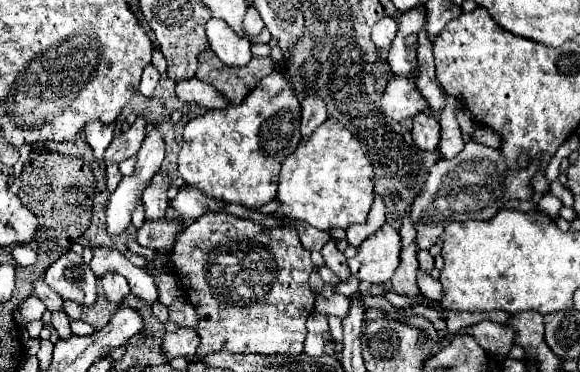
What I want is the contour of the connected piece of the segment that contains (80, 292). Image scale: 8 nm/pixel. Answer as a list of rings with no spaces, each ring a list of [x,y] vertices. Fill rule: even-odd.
[[[75,252],[63,254],[45,272],[45,282],[67,300],[77,300],[83,306],[91,306],[97,298],[97,276]]]

